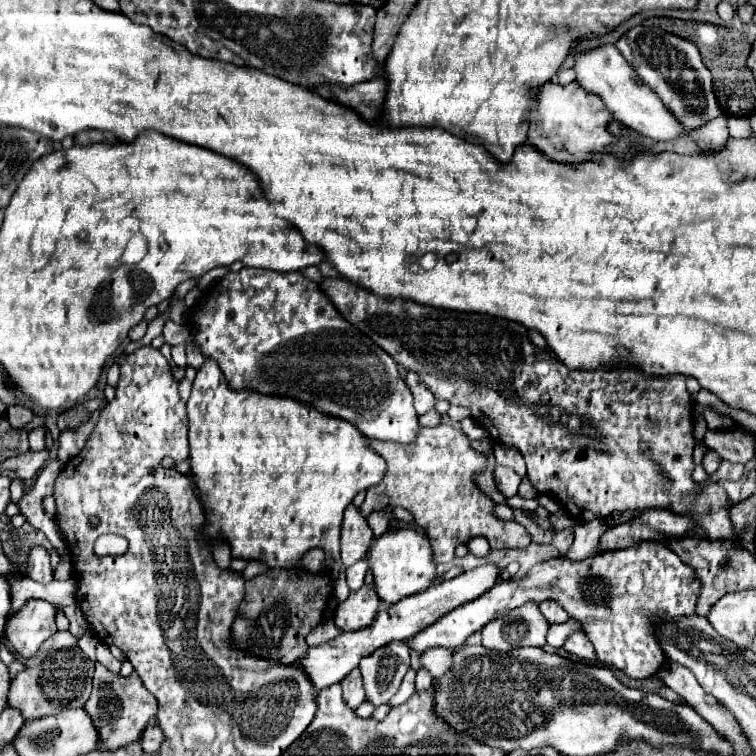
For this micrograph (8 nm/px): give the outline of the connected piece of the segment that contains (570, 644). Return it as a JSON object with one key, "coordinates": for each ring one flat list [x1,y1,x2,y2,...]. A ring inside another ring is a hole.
{"coordinates":[[577,632,575,636,571,636,565,646,563,646,569,654,575,654,579,658,585,658,585,660,597,660,595,656,595,648,593,644,589,642,589,638,585,636,585,632]]}

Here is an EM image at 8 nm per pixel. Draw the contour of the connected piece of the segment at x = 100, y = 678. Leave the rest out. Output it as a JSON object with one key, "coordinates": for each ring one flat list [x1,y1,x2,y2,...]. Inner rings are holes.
{"coordinates":[[103,664,95,666,95,676,93,676,93,692,89,700,85,702,85,712,93,720,99,742,99,750,117,750,121,746,127,746,131,742,137,742,141,732,145,730,147,722,155,716,157,712,157,702,153,700,153,694,141,684,141,678,133,670,131,676,119,676,109,672]]}

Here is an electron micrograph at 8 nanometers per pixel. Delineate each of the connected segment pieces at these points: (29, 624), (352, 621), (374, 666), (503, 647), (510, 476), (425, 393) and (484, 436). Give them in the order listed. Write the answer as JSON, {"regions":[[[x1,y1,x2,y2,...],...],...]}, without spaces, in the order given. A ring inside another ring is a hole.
{"regions":[[[29,600,21,612,9,618,5,628,7,640,23,658,31,658,55,632,55,608,45,600]],[[363,586,357,592,351,592,345,602,341,602,335,610,335,626,341,632,355,632,373,622,377,616,379,598,375,596,375,588]],[[405,642,387,644,361,658,359,670,365,686,365,702,381,706,399,690,399,684,409,670,409,646]],[[525,604,501,620,493,620,481,630,483,646,497,652,511,652,519,646,537,646,547,644,549,624,537,604]],[[495,466,493,478,495,478,497,490,499,490,503,496,509,498,509,496,515,496,515,494,517,494,517,486,521,484,521,476,515,474,513,468,509,468,509,466]],[[407,372,405,376,405,384,409,386,411,394,413,394,413,404,415,404,415,410,419,414,425,414,433,408,435,404,435,396,431,394,429,388,425,388,425,384,419,380,419,376,415,372]],[[465,418,465,420,461,422,461,428,463,428,463,432,465,432,471,440,489,440,489,438,491,438,489,432,483,430,483,428,479,428,471,418]]]}

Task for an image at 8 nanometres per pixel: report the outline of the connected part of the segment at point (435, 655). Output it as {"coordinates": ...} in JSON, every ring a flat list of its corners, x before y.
{"coordinates":[[433,648,425,654,421,654,421,668,425,668,427,672,431,672,433,678,437,678,449,670,449,656,451,654,453,654,453,650]]}

